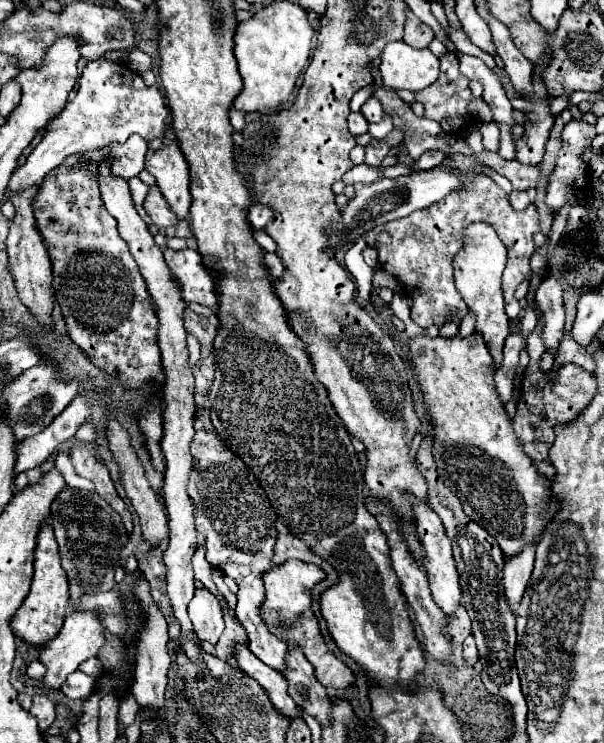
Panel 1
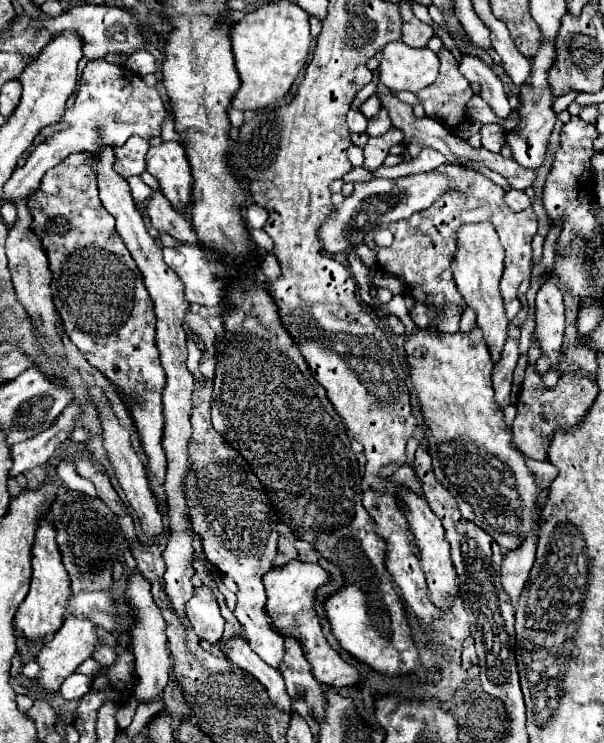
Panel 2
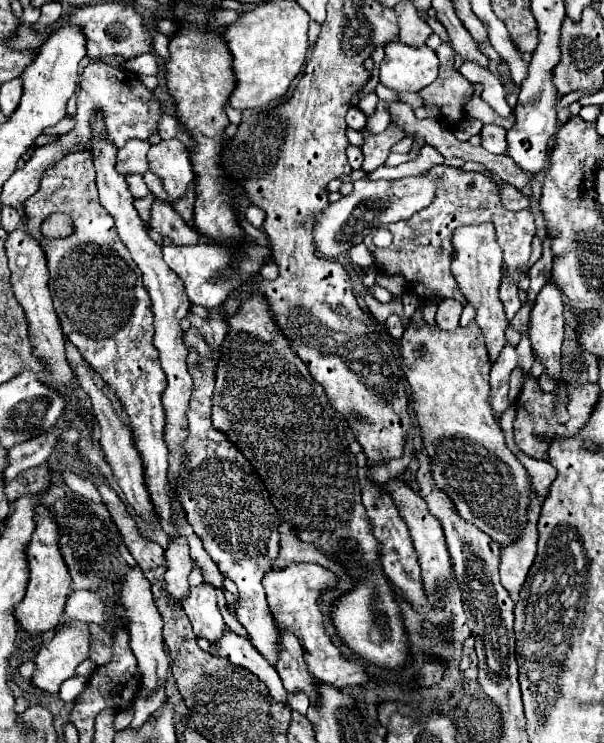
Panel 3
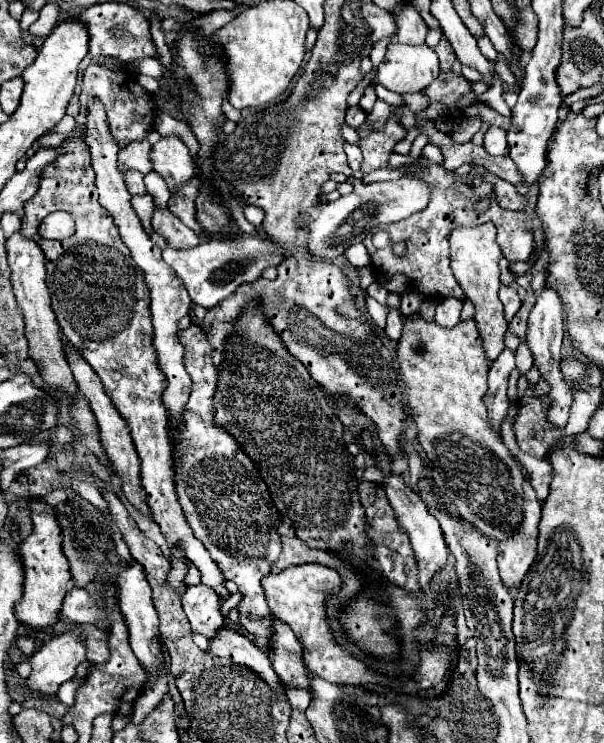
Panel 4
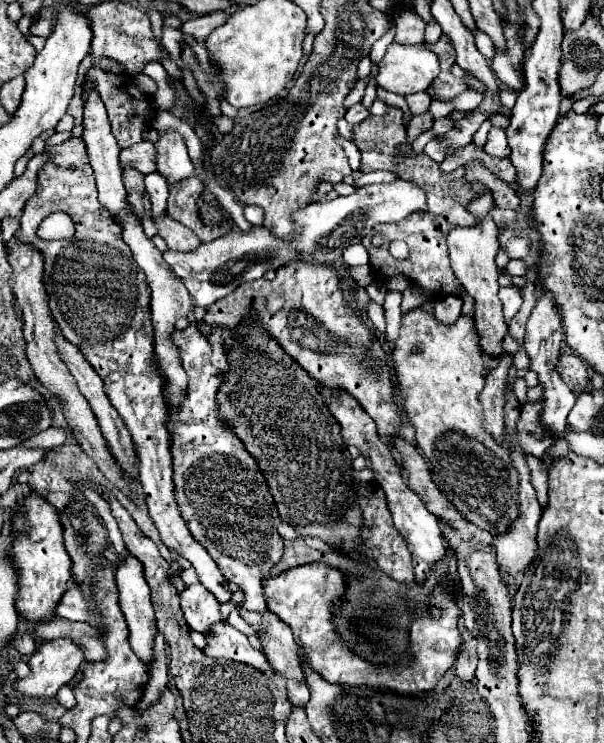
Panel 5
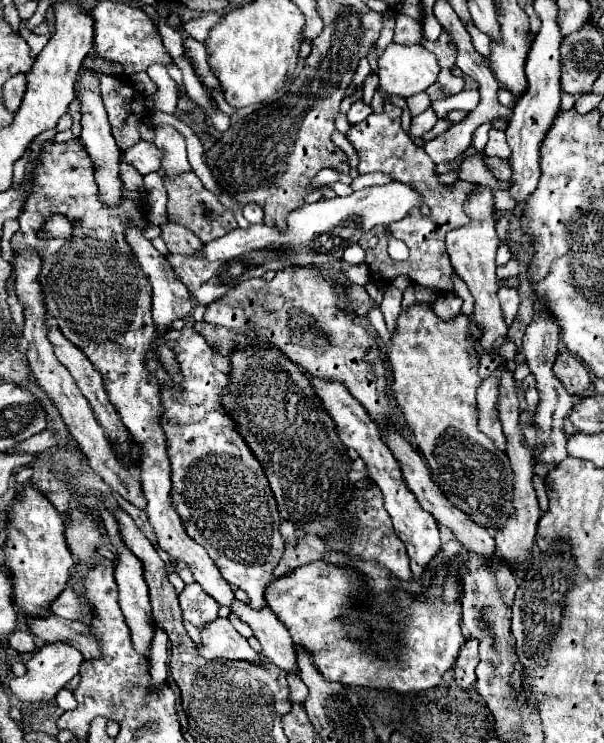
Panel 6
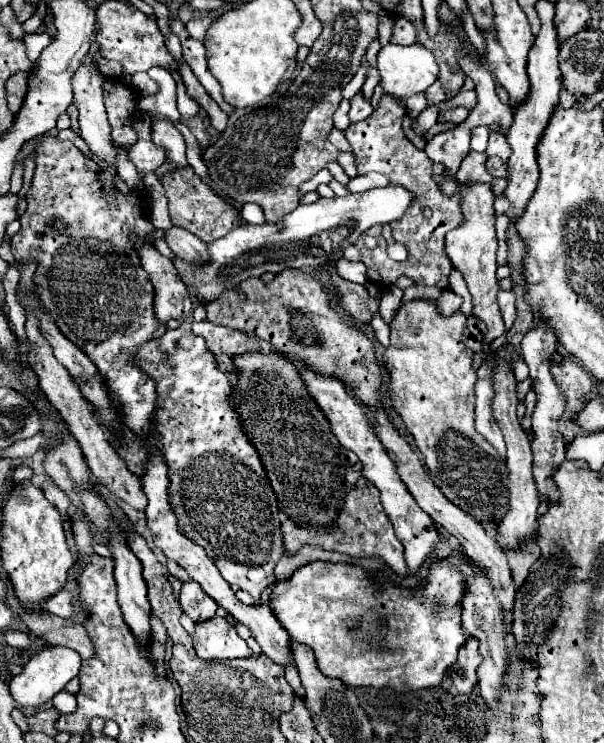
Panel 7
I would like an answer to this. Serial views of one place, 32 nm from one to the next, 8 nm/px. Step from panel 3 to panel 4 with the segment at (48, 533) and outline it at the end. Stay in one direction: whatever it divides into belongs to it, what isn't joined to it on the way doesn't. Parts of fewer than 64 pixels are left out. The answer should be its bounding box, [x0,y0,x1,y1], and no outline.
[16,498,72,630]

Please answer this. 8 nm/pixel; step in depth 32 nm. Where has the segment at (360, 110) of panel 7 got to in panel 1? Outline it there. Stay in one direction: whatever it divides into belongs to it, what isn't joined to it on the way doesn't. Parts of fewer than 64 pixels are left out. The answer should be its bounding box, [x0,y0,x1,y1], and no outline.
[348,112,368,136]

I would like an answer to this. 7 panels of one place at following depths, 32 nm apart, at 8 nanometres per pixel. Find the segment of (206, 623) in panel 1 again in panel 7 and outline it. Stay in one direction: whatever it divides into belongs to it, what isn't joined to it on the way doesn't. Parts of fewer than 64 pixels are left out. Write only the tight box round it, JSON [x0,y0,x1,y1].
[180,582,218,624]

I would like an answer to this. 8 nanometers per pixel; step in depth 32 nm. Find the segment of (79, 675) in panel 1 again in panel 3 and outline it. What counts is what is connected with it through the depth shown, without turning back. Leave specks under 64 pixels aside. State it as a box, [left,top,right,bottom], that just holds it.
[58,676,88,702]

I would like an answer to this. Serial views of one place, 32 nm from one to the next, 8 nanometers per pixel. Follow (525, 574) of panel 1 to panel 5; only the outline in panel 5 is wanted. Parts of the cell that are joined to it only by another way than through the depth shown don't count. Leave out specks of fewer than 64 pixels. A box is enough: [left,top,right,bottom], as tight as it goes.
[494,444,542,578]

